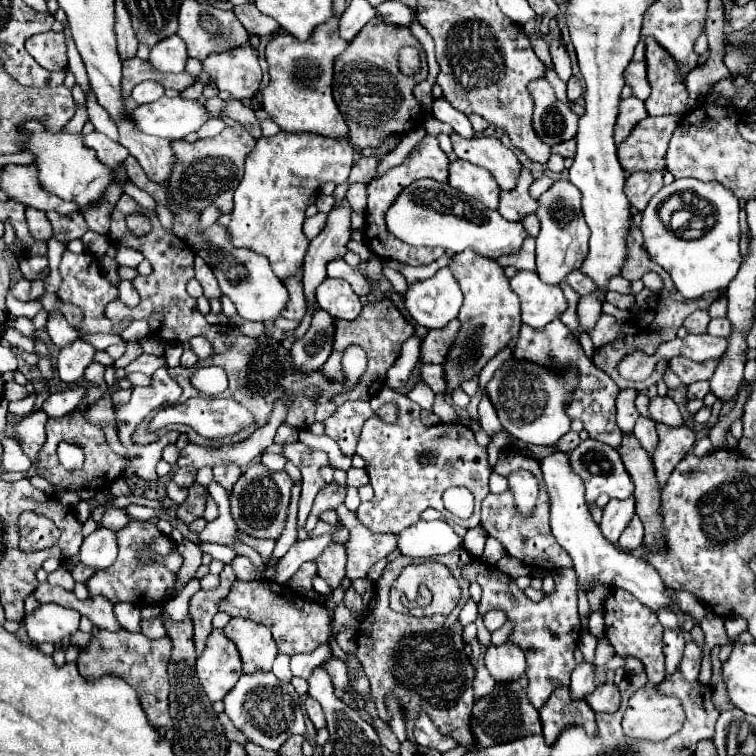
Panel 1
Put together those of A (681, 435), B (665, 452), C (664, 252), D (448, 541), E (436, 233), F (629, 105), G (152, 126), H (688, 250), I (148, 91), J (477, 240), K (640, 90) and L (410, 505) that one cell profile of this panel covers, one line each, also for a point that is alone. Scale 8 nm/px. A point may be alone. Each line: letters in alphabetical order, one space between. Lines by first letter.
A B
C H
D
E J
F
G
I
K
L

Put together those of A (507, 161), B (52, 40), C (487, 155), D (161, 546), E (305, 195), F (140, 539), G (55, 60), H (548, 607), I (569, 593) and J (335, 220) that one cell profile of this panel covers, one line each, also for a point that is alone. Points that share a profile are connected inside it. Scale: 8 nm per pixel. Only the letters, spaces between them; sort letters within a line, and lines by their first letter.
A C
B G
D F
E
H I
J

